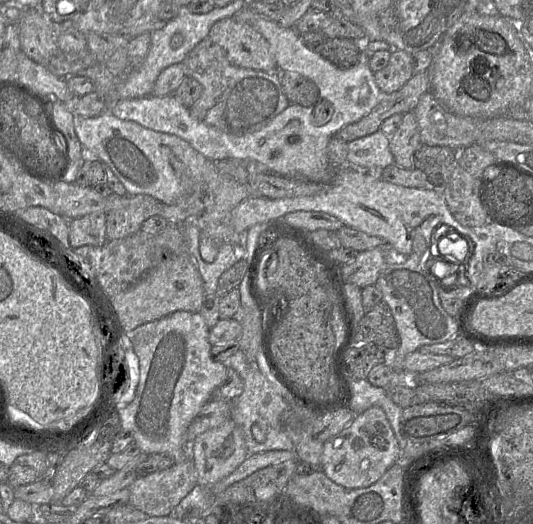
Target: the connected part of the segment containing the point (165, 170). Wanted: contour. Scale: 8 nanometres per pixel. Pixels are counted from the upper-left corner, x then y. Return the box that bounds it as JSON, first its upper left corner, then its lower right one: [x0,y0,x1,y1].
[74,112,251,263]

